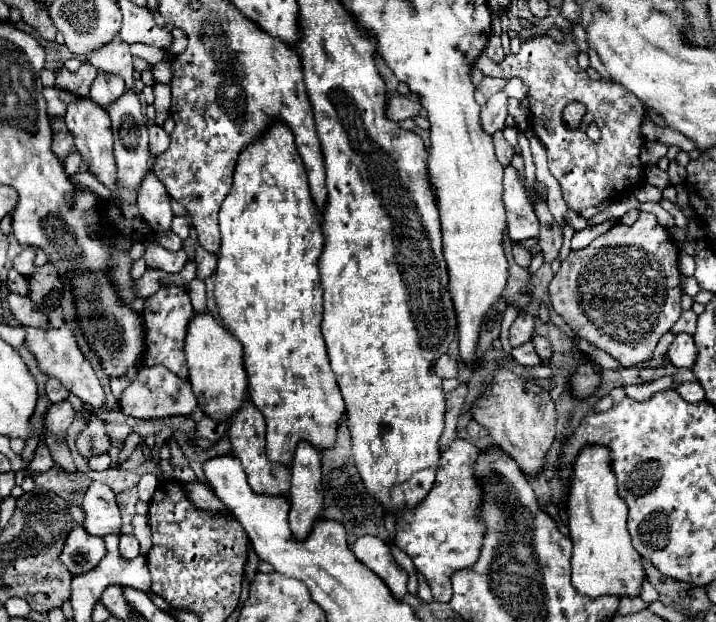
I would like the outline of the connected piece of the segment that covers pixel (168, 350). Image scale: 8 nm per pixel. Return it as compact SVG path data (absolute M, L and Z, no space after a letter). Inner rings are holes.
M162 286L156 294L146 298L146 306L152 316L144 316L144 326L146 326L146 350L142 356L140 366L156 366L162 364L170 372L174 372L178 378L188 378L188 366L186 366L186 356L184 356L184 338L186 338L186 328L188 320L194 316L194 308L190 304L190 296L186 288L182 286Z

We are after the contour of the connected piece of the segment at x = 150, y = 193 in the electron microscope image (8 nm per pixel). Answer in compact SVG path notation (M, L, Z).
M148 170L148 176L144 176L144 184L140 184L138 192L138 208L142 216L148 220L148 224L154 228L154 238L158 244L162 244L166 250L180 250L182 240L170 230L172 222L172 208L170 208L170 196L164 184L160 184L160 178Z

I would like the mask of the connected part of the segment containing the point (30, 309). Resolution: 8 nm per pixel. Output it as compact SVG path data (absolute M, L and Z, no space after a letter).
M8 294L8 304L10 310L14 314L14 318L22 324L22 326L32 326L32 328L50 328L48 316L44 312L40 312L36 308L36 304L32 304L32 300L28 296L20 296L20 294Z

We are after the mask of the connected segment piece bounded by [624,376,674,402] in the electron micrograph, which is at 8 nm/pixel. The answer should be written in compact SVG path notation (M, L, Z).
M664 376L664 378L658 378L658 380L652 380L652 382L644 382L644 384L628 384L624 386L624 392L628 398L634 398L634 400L648 400L652 394L660 392L660 390L668 390L672 388L674 380L672 376Z

